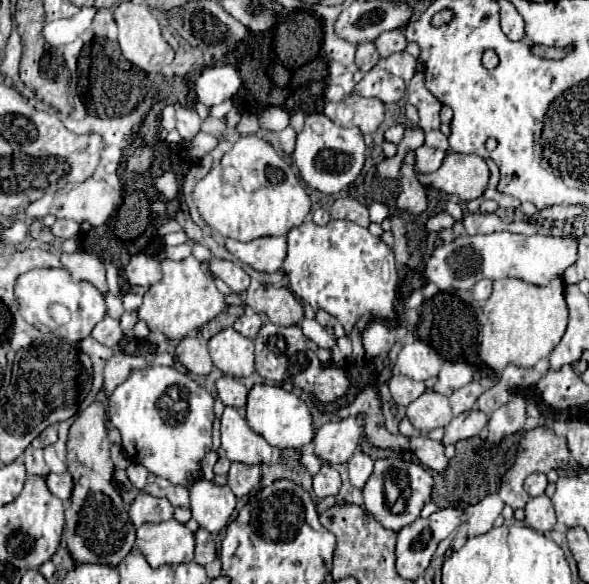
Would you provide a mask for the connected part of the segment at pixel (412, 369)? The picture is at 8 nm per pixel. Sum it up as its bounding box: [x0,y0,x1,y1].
[396,341,442,381]

